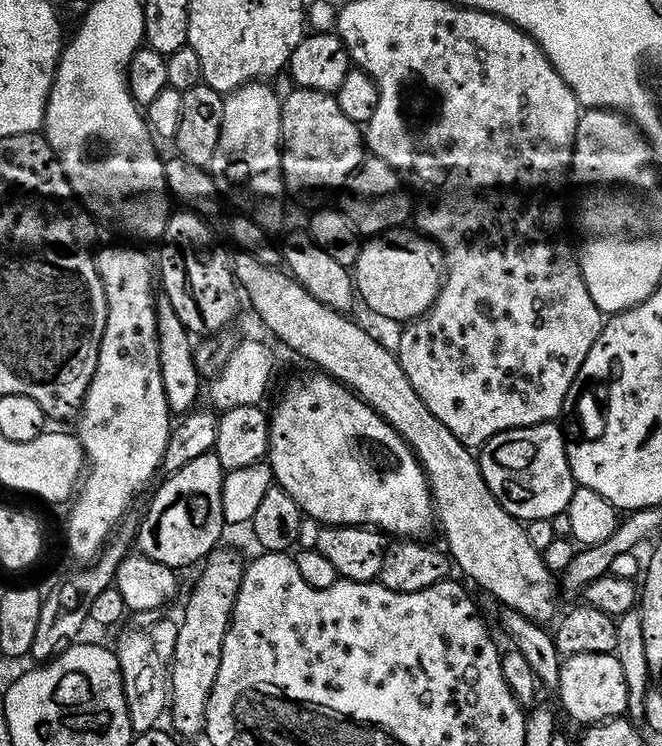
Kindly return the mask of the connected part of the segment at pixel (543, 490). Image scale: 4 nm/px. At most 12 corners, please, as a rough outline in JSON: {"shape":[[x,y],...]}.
{"shape":[[555,423],[503,432],[478,459],[515,520],[555,521],[578,487]]}

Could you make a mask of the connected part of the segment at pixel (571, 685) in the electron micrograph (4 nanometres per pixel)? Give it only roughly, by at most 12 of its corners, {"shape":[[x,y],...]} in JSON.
{"shape":[[615,654],[569,656],[560,704],[580,726],[628,712]]}

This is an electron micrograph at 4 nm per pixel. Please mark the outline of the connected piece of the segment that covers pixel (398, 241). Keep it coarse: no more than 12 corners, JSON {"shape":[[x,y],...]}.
{"shape":[[419,231],[369,239],[354,269],[362,304],[415,322],[446,261]]}

